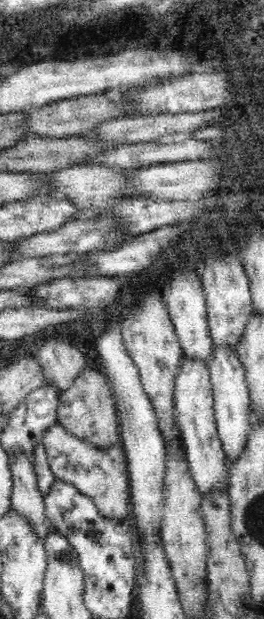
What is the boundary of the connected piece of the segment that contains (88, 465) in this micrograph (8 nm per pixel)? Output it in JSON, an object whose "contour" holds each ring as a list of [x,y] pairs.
{"contour":[[[58,423],[49,427],[41,438],[48,455],[48,464],[56,480],[75,485],[80,493],[94,500],[102,516],[116,524],[124,518],[132,517],[128,510],[131,501],[131,494],[128,493],[129,473],[125,453],[120,444],[99,448],[68,433]]]}

